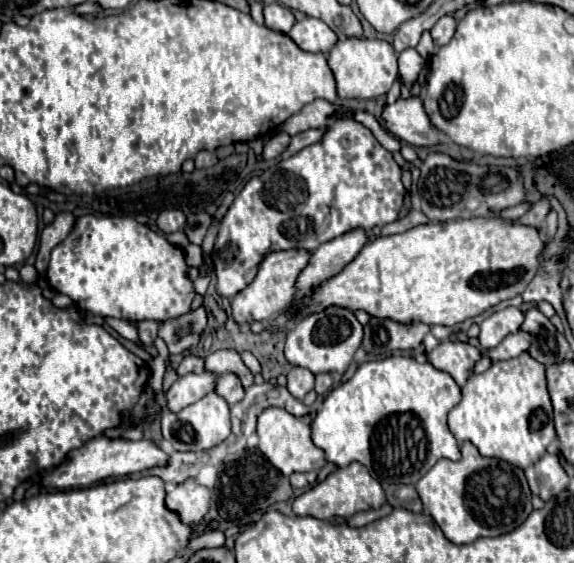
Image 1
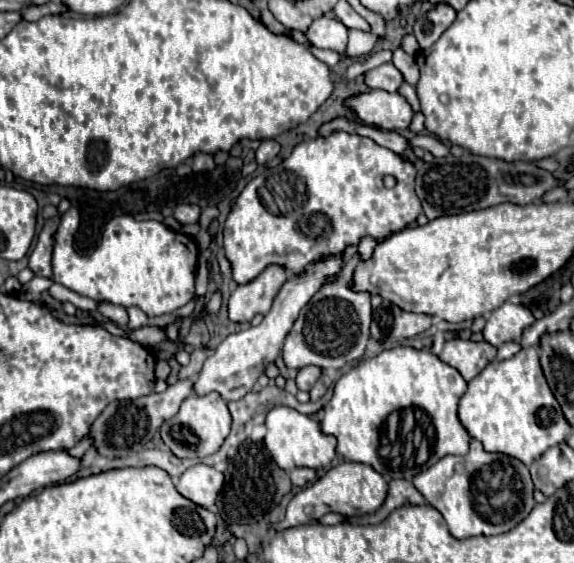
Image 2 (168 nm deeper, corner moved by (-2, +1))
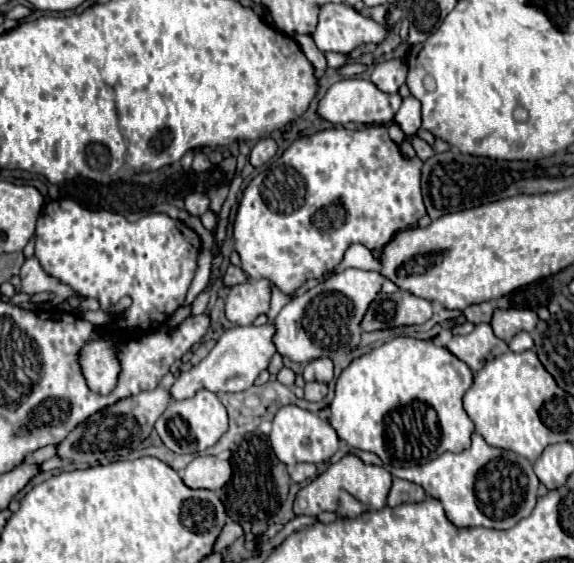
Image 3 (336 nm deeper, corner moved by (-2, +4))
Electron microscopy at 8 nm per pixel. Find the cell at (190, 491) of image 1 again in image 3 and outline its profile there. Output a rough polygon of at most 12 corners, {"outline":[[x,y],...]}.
{"outline":[[195,457],[181,481],[191,489],[219,491],[231,465],[217,457]]}

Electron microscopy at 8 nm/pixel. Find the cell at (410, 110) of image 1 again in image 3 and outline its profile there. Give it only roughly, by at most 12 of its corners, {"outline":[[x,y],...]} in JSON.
{"outline":[[363,77],[333,83],[317,113],[331,123],[387,123],[399,95]]}

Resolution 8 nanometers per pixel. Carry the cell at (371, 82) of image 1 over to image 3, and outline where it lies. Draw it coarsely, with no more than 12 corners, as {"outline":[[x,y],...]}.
{"outline":[[401,59],[381,61],[371,81],[385,93],[397,93],[407,79]]}

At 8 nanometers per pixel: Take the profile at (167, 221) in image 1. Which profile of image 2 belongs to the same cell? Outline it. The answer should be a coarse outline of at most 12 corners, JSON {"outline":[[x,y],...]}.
{"outline":[[179,204],[175,218],[181,224],[195,224],[201,208],[195,204]]}

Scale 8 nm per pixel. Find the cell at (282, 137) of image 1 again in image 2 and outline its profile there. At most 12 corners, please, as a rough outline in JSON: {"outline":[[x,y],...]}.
{"outline":[[263,140],[255,152],[257,164],[279,154],[275,140]]}

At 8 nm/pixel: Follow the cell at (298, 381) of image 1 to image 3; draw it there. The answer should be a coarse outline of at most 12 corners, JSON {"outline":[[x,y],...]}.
{"outline":[[329,359],[307,363],[303,379],[329,383],[333,363]]}

